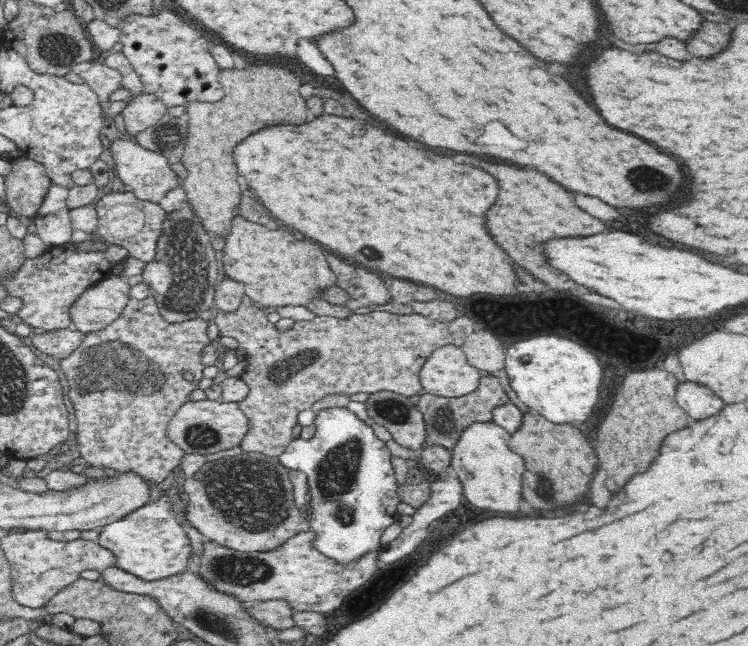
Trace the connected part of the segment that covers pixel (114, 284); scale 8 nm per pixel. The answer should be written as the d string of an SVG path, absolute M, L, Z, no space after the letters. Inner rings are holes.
M110 274L97 281L70 306L68 314L80 332L96 332L112 324L124 310L133 290L122 276Z

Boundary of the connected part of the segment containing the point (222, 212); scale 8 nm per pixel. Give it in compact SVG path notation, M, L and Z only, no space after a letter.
M258 63L246 66L245 69L222 69L220 73L220 82L223 86L225 95L218 102L191 102L186 104L186 119L188 121L188 138L184 154L180 162L187 169L187 176L182 181L182 190L186 192L186 202L194 215L198 217L198 222L206 231L206 235L225 238L230 234L233 218L238 214L240 206L240 184L238 184L239 172L234 162L234 149L240 145L248 134L268 128L268 126L278 126L278 124L304 124L306 122L306 102L300 96L299 88L302 87L302 81L294 71L288 70L288 67L277 64Z

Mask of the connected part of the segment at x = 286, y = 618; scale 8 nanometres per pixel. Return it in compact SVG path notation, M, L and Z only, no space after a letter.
M287 600L259 601L250 605L250 615L254 619L277 630L297 626L294 614L296 611L290 607Z

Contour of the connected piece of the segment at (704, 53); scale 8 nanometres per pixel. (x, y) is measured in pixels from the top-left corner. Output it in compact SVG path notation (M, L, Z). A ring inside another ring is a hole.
M704 22L700 32L686 44L688 52L696 58L710 58L720 54L730 44L732 28L728 24Z

